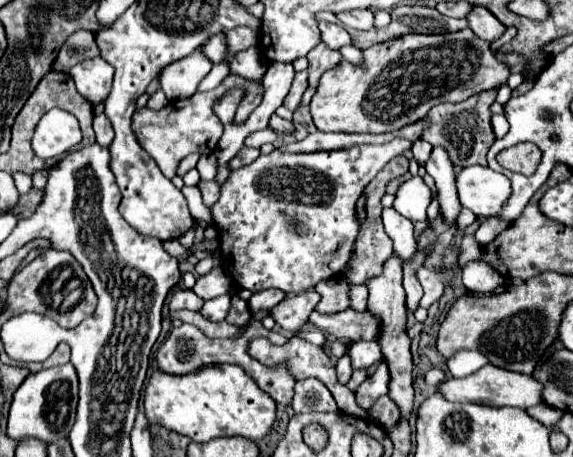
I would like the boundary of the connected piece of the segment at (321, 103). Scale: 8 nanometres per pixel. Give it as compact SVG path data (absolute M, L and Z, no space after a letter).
M463 29L463 31L457 31L457 33L443 33L443 35L403 35L403 37L397 37L393 41L383 41L383 43L377 43L377 45L369 47L365 51L365 67L353 67L351 63L343 61L343 65L339 65L339 69L331 69L331 71L323 73L309 107L311 107L313 121L315 121L317 129L325 131L325 133L389 133L389 131L397 131L397 129L401 129L409 123L415 123L415 121L423 119L433 105L439 105L439 103L445 103L445 101L457 103L457 101L463 101L463 99L467 99L475 93L497 89L507 81L509 75L511 75L509 67L495 57L495 51L491 49L491 43L479 39L471 29Z

